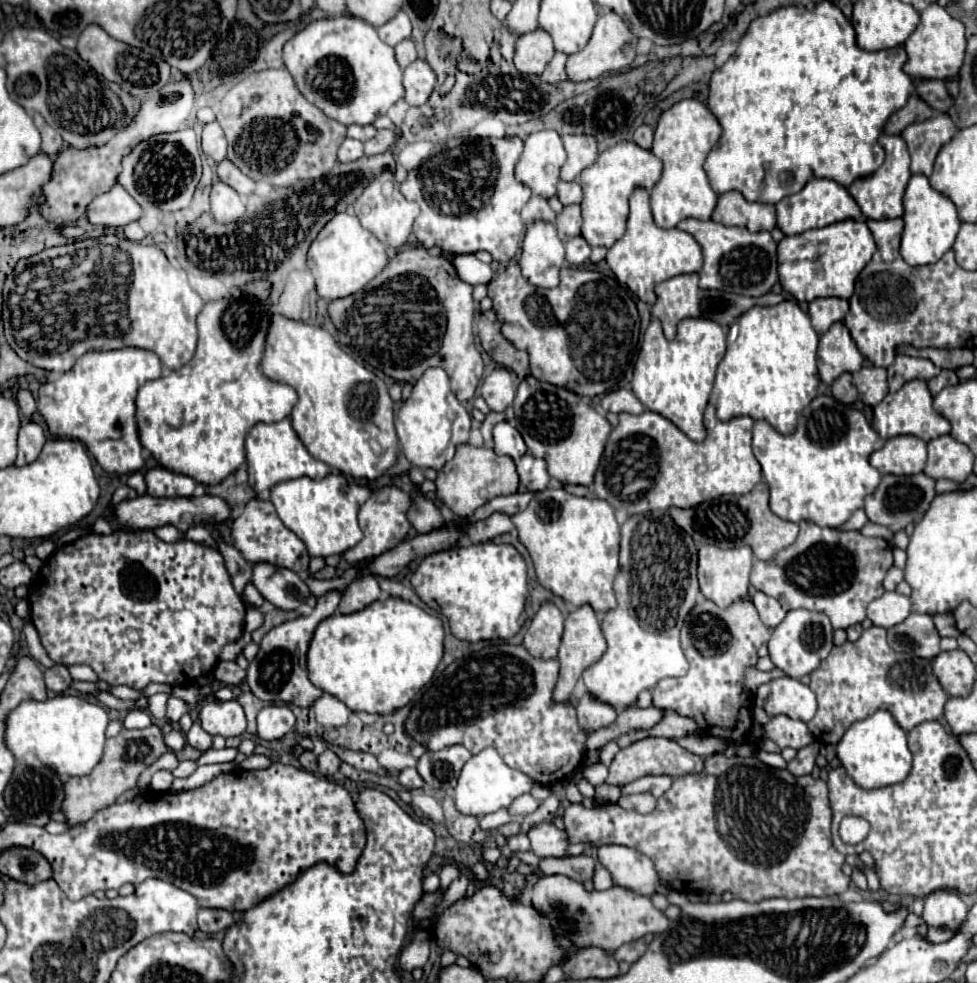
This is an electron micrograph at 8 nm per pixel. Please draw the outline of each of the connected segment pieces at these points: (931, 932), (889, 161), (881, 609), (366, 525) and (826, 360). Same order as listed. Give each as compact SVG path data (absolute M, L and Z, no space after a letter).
M929 927L927 936L929 940L932 942L942 943L942 942L949 940L953 936L953 931Z
M885 133L879 137L879 145L885 149L883 165L873 175L851 183L849 193L857 201L865 219L895 219L895 217L903 215L901 199L903 199L903 191L907 187L907 181L911 177L907 145L903 143L903 139L899 135L885 135Z
M895 591L885 593L883 597L875 599L867 607L867 617L873 621L873 625L885 627L885 629L903 623L911 613L913 613L911 599L905 595L899 595Z
M389 485L389 487L383 487L383 489L375 491L371 495L371 499L367 499L367 503L359 511L359 525L361 525L361 531L363 531L365 537L351 551L347 551L343 557L349 563L357 565L357 563L371 561L371 559L379 557L381 553L385 553L385 551L393 549L395 545L399 545L411 533L411 523L407 519L407 513L409 513L411 507L413 507L411 495L407 495L405 491L401 491L395 485Z
M833 323L827 333L819 339L817 349L817 369L821 381L831 385L843 373L855 373L861 369L865 357L851 339L843 323Z

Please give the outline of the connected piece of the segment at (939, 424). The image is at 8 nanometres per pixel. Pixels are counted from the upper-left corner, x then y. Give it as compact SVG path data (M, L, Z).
M913 379L907 381L897 393L889 393L875 409L873 409L873 429L881 435L881 439L895 435L915 435L923 441L931 441L935 437L947 435L951 431L949 421L933 409L933 397L927 389L925 381Z

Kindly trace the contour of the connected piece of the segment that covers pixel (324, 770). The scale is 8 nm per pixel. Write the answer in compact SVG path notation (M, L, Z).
M325 749L321 755L319 755L319 773L325 775L325 777L333 777L333 773L339 769L341 761L339 757L331 751L331 749Z

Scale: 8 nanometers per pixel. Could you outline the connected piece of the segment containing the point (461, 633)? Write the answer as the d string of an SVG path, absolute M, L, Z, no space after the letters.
M477 543L467 547L455 547L439 551L423 559L417 571L411 577L411 585L423 601L435 599L441 607L441 613L449 619L451 633L463 641L481 641L481 639L509 639L513 637L525 621L525 603L527 603L527 565L521 553L509 543Z

